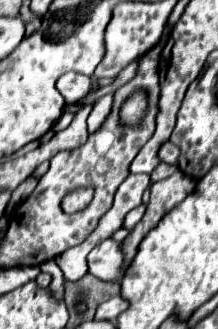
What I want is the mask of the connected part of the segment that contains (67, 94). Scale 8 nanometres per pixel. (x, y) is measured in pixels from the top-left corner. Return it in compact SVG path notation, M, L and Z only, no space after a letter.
M70 72L70 74L64 74L64 76L58 78L56 88L58 88L58 92L64 96L64 100L68 104L74 104L74 102L78 102L80 98L84 98L90 92L92 80L90 80L90 76Z

